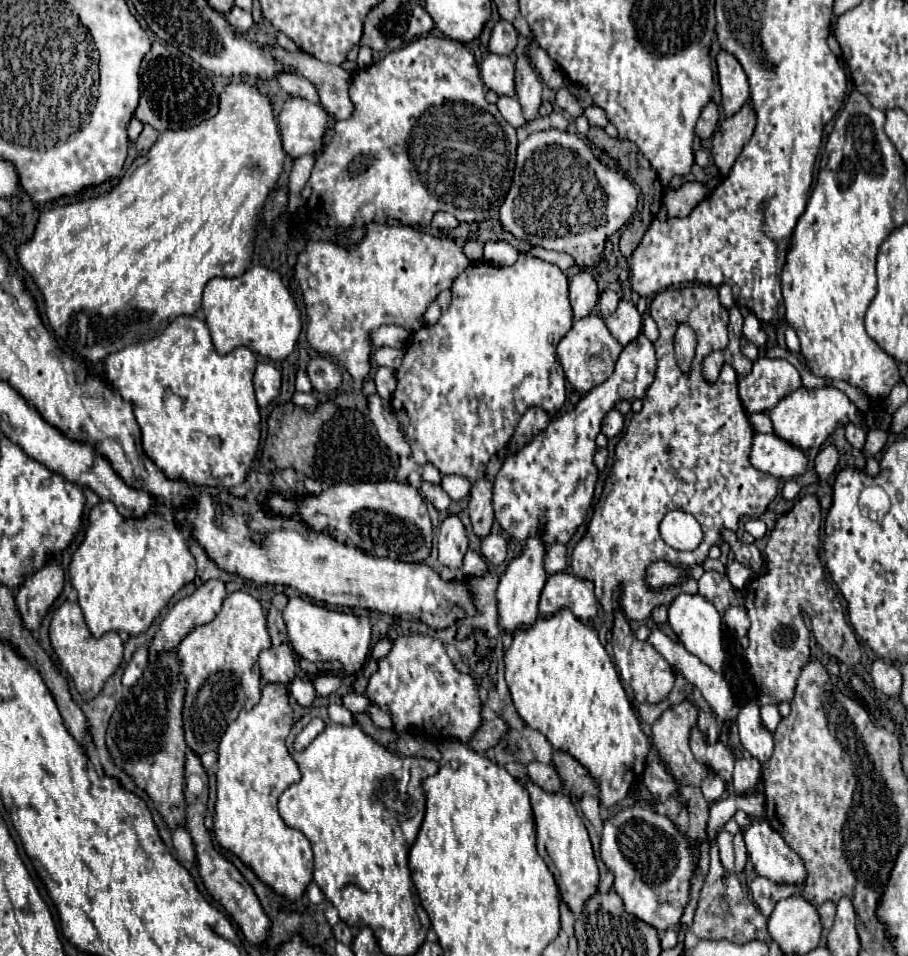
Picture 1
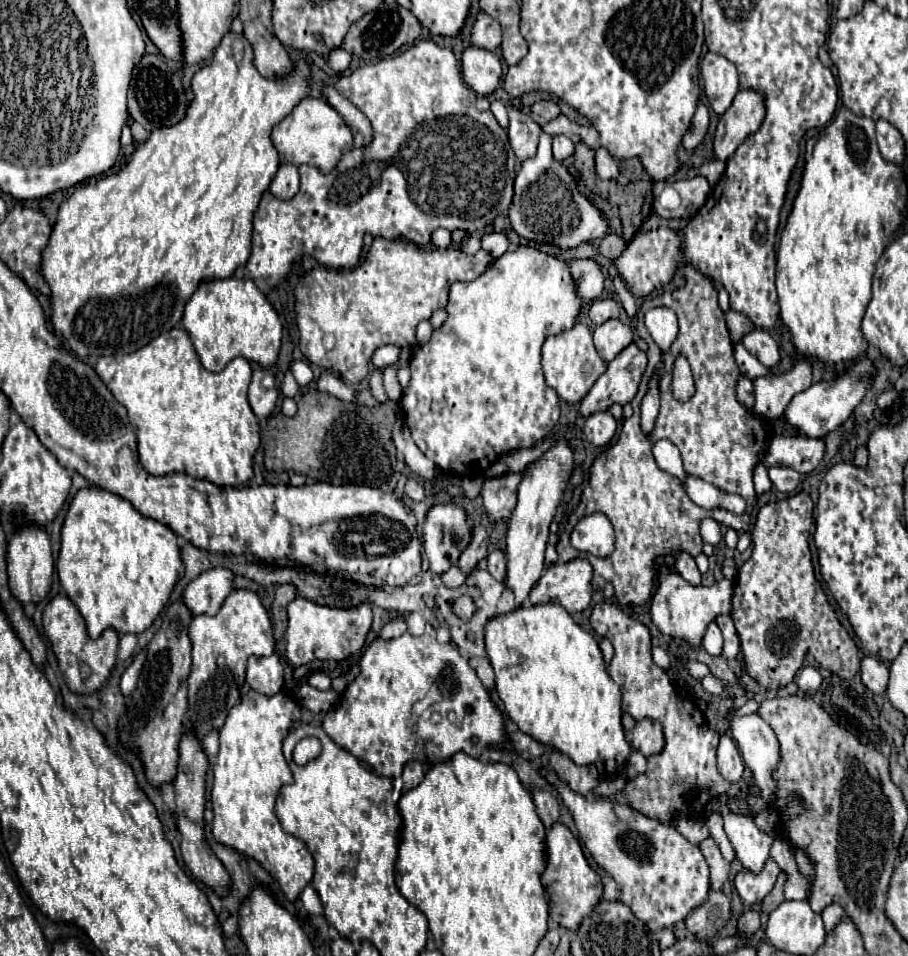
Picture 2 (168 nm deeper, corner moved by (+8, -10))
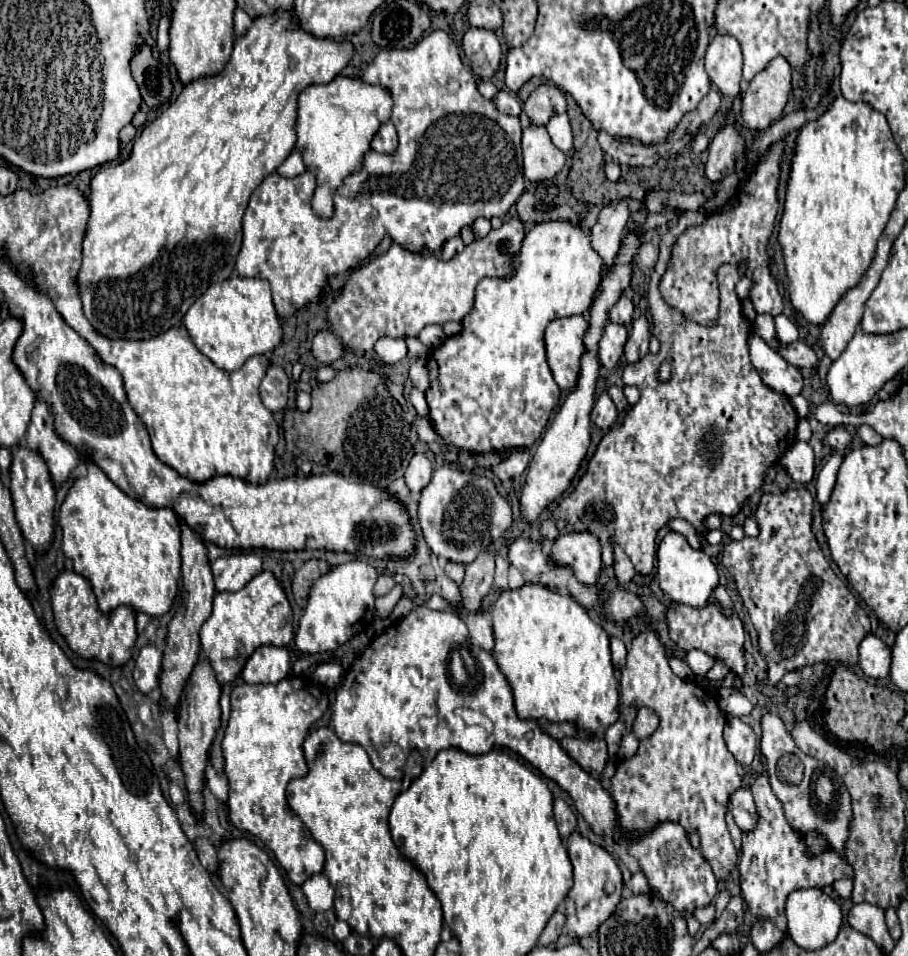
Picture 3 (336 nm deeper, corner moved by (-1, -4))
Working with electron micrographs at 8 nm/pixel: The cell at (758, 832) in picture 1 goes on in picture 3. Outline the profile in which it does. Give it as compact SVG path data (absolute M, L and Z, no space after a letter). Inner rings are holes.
M738 788L730 796L728 810L732 812L732 816L742 832L754 830L754 824L758 822L758 812L756 812L756 806L754 806L754 800L752 800L752 794L748 788Z

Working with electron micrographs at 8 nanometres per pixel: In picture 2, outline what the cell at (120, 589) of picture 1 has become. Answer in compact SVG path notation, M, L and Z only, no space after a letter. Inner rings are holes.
M89 486L73 496L65 514L57 574L63 590L83 614L89 636L99 638L105 628L115 628L119 634L147 630L167 604L185 568L173 530L143 518L121 496Z

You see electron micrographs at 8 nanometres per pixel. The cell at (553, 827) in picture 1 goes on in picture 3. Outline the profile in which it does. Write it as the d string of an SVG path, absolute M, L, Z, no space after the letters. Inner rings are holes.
M572 832L566 840L566 850L574 866L574 884L564 900L566 926L572 938L584 938L598 930L598 926L614 912L622 898L622 874L616 860L600 846L592 844L580 832Z

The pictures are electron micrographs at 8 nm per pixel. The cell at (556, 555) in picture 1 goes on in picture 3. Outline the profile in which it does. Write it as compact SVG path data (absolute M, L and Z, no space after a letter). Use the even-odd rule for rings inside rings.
M544 520L542 526L540 526L540 530L542 530L542 536L544 536L546 540L550 540L550 542L554 542L554 540L560 536L554 520Z

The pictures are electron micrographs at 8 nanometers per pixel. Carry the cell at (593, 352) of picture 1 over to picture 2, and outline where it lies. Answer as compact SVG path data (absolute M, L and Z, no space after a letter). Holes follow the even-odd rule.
M577 322L573 328L563 330L555 336L549 336L543 344L543 372L547 384L557 392L557 396L565 402L579 402L593 388L597 378L605 372L605 362L597 354L591 338L591 330L587 324Z

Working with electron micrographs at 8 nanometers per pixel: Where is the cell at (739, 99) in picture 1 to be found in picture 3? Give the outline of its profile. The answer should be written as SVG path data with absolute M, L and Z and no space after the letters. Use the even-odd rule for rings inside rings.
M716 34L706 50L706 72L712 84L726 98L740 94L742 86L742 50L736 38Z

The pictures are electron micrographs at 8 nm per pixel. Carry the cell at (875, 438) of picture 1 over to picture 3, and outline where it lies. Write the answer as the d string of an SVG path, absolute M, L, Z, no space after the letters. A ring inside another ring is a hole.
M866 424L858 426L858 428L856 428L856 434L858 434L860 440L862 440L864 444L868 444L868 446L876 446L876 444L882 442L882 436L876 434L876 432L874 432L870 426L866 426Z

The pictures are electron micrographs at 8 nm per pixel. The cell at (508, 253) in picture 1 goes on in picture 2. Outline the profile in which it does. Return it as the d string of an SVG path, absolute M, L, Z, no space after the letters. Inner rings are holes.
M487 232L481 236L481 244L483 244L483 250L489 250L495 258L499 258L507 252L509 240L503 232Z

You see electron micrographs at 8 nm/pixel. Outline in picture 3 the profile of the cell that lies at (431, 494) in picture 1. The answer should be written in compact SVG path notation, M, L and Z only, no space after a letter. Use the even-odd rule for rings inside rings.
M416 454L410 460L410 466L406 468L406 486L416 492L416 496L422 492L422 488L430 482L432 476L432 460L428 454Z

